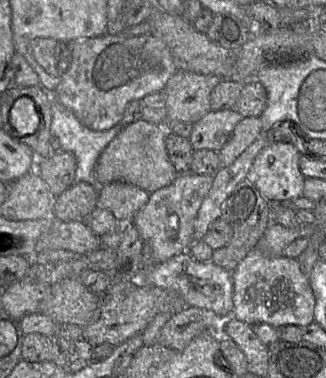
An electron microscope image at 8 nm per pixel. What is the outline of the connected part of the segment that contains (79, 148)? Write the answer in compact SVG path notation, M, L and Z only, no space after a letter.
M52 96L51 108L51 126L50 134L55 136L60 141L62 151L72 153L77 160L77 168L75 173L75 182L86 182L92 185L97 191L100 191L103 186L95 178L95 167L97 161L106 149L106 147L117 137L122 131L121 125L114 126L107 131L93 131L82 125L76 116L69 109L64 107L54 96Z

